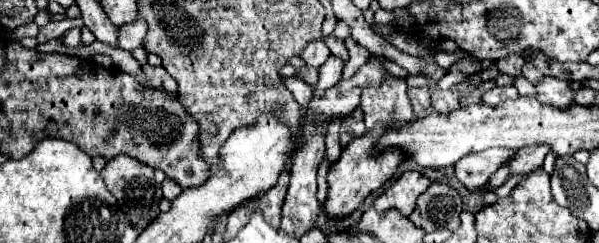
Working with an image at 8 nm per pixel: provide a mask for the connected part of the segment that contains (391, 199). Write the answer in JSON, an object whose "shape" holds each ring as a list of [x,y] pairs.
{"shape":[[[405,171],[385,193],[381,193],[375,199],[373,207],[377,211],[397,209],[399,213],[403,213],[407,217],[415,209],[417,197],[429,187],[429,183],[431,181],[423,173],[419,173],[419,171]]]}

